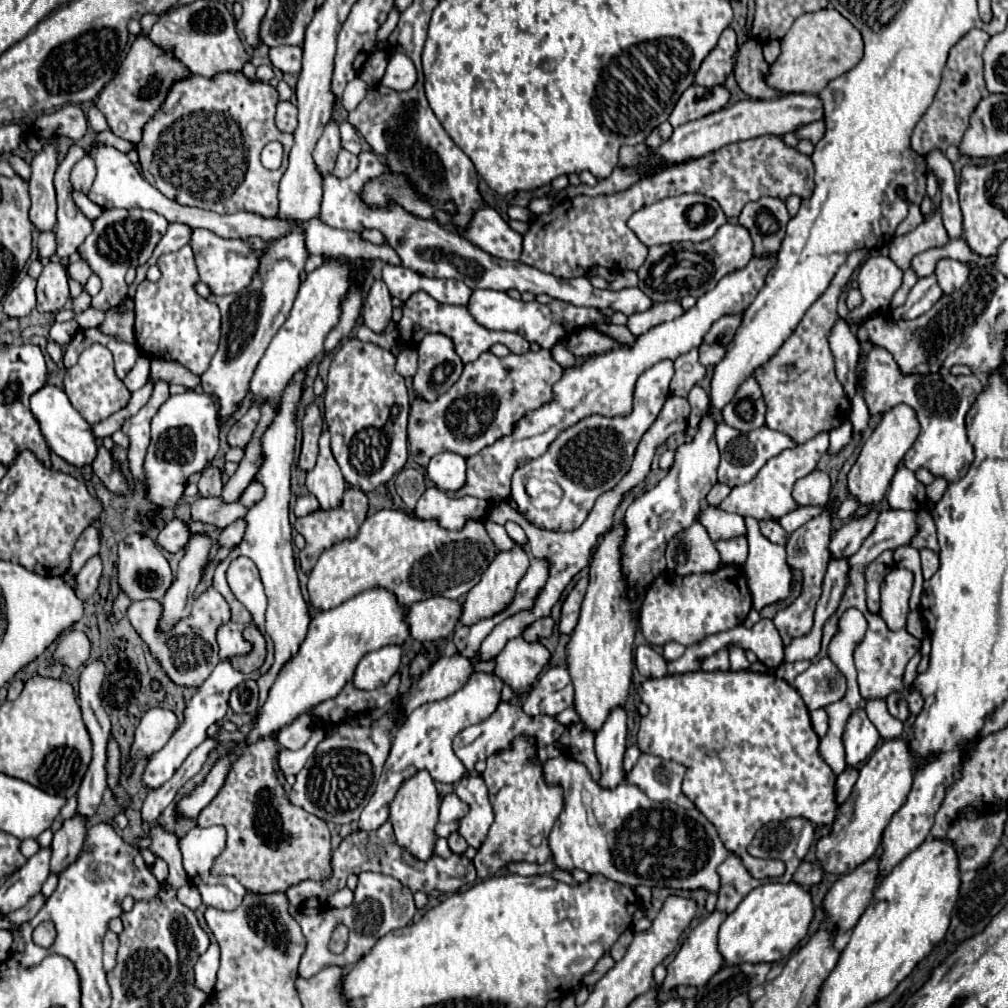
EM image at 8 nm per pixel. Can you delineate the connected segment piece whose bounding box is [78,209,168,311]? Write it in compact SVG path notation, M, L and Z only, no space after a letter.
M106 209L102 217L94 221L94 231L84 239L82 247L78 247L78 253L86 263L90 263L92 273L96 273L102 281L102 289L96 297L92 297L92 307L106 311L112 305L118 305L126 293L128 285L124 283L124 275L130 267L138 267L146 263L164 235L168 227L168 221L154 213L144 209Z

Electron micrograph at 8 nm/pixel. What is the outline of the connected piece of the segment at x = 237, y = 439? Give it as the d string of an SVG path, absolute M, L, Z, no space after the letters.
M252 405L248 409L248 413L230 427L230 431L228 431L228 445L244 449L248 445L252 433L254 433L254 429L256 429L258 419L260 419L260 407Z

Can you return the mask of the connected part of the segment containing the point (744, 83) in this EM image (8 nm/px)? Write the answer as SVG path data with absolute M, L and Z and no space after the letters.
M748 39L736 59L734 75L744 93L748 93L752 99L774 99L782 93L766 85L766 71L768 63L762 57L762 45L754 39Z

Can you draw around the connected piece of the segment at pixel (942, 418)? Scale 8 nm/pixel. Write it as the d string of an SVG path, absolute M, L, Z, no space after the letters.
M872 347L866 355L860 353L856 373L864 389L864 401L868 405L870 415L882 415L898 403L906 403L914 409L920 423L920 435L904 455L904 465L908 469L918 471L920 467L924 467L934 477L944 477L948 483L954 483L962 479L962 475L966 475L974 459L974 451L966 437L964 417L976 401L976 395L982 391L982 381L976 375L940 377L936 373L904 377L900 375L894 357L882 347Z

